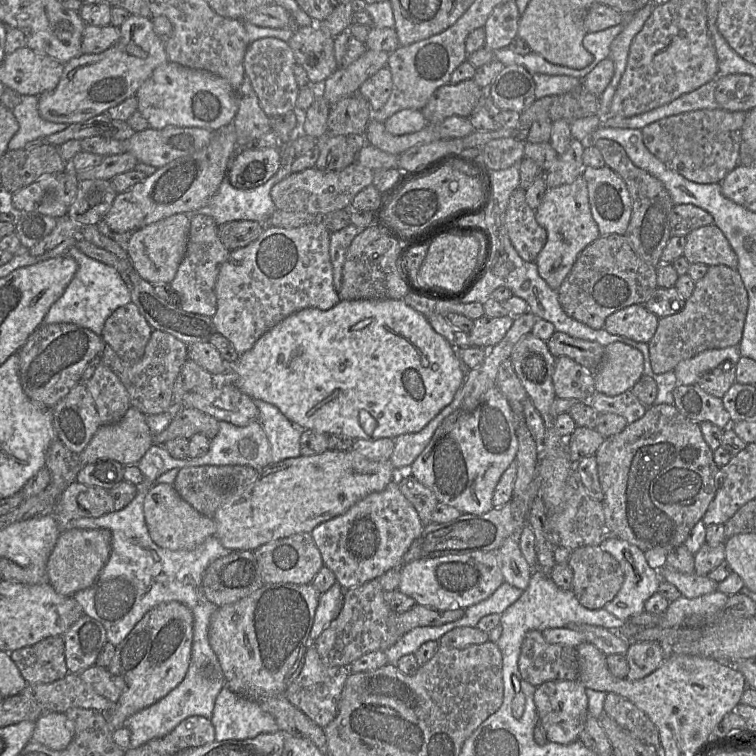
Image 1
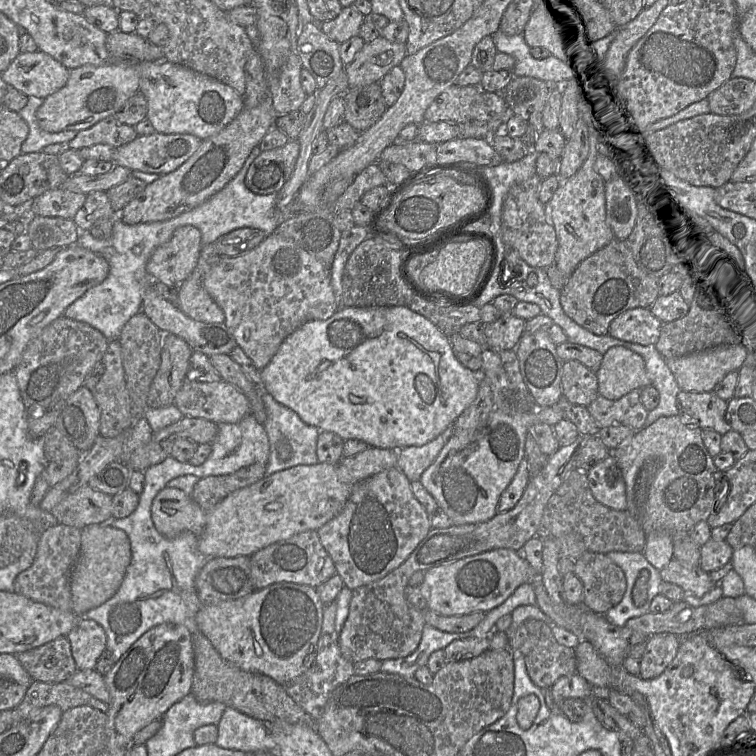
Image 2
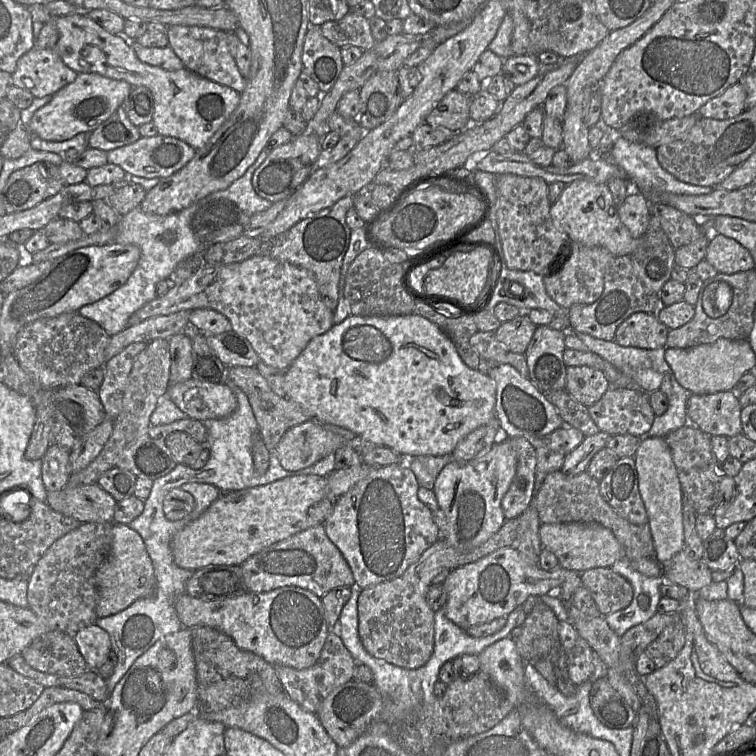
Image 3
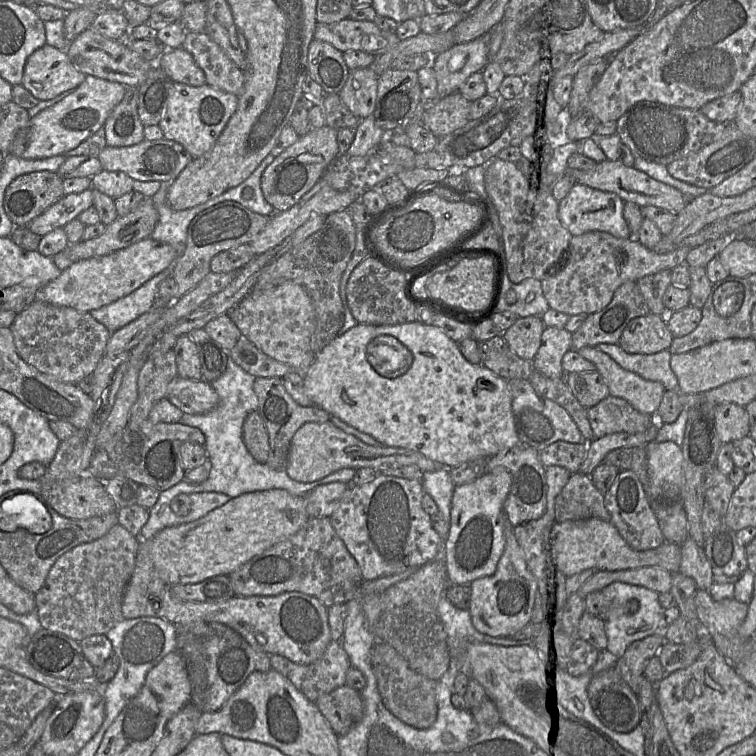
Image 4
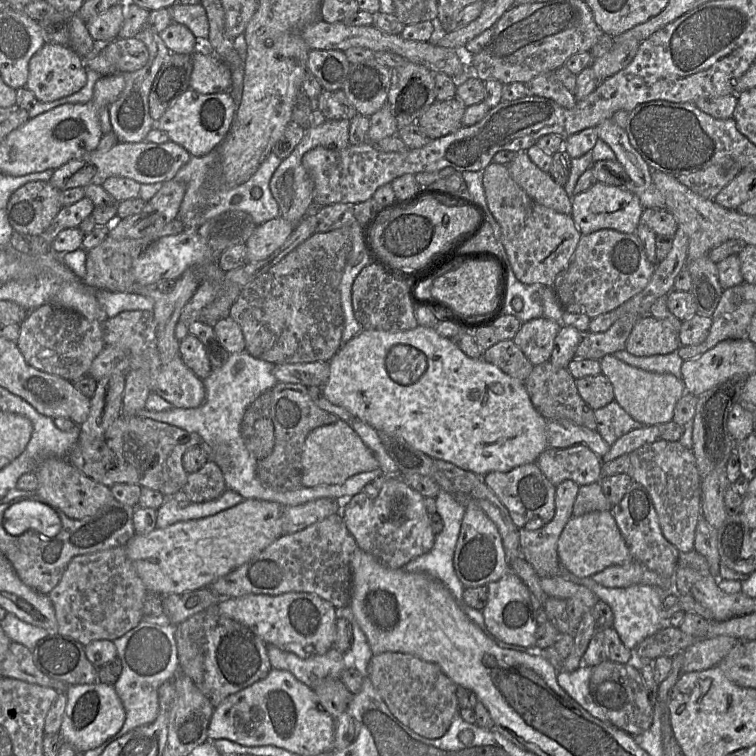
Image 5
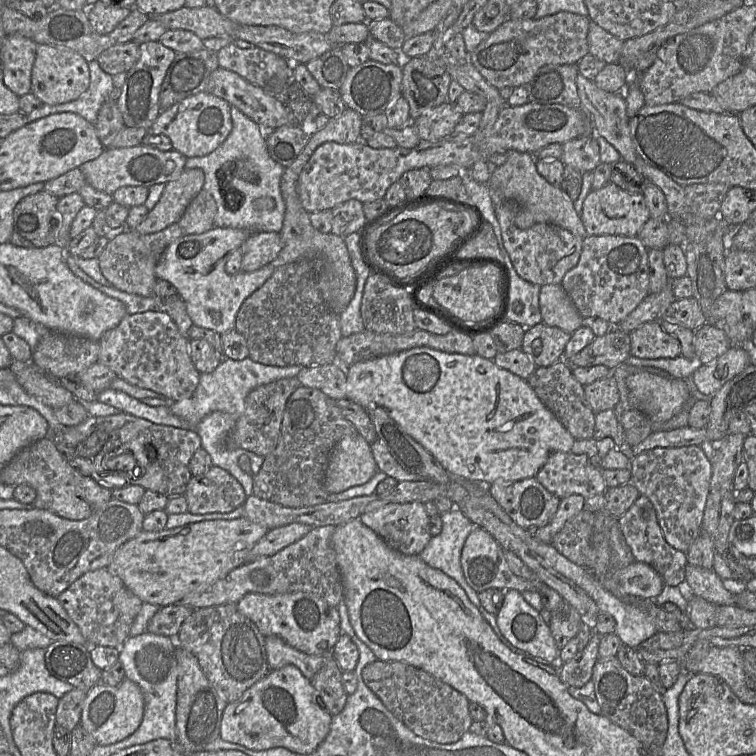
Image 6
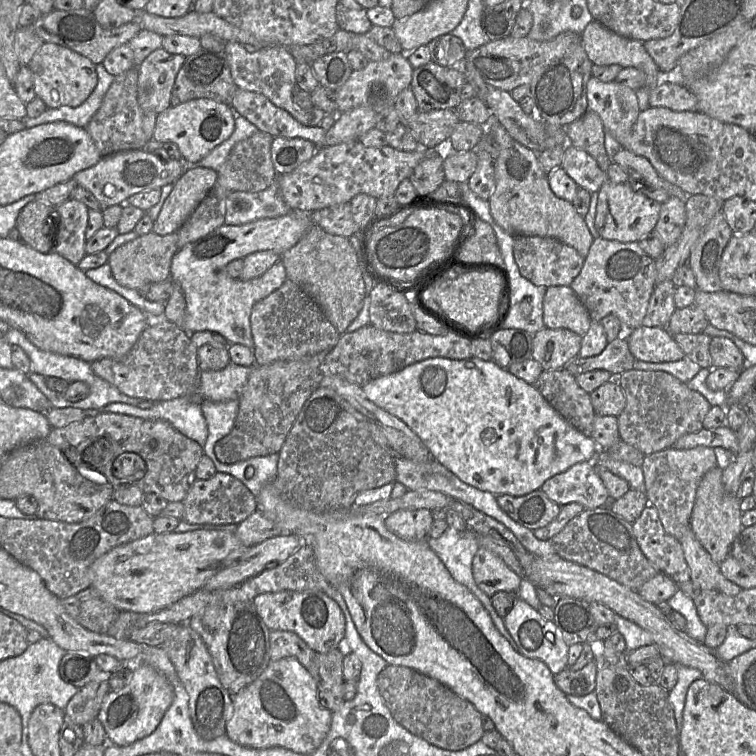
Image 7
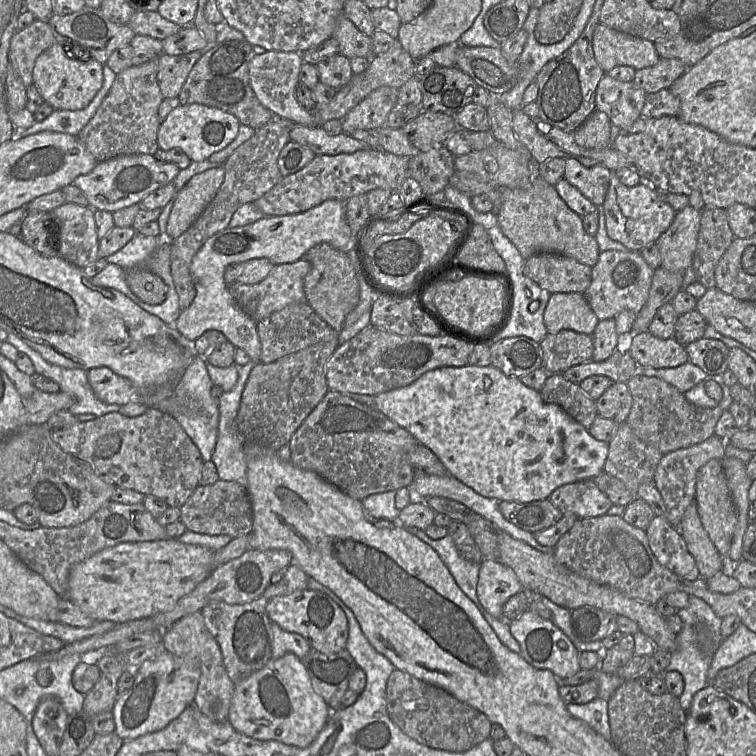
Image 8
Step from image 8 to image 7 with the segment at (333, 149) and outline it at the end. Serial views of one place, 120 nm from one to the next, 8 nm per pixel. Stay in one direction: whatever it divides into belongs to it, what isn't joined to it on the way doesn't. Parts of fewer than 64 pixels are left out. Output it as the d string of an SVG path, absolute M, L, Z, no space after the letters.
M237 88L229 104L236 115L241 115L260 131L273 137L303 138L324 147L326 132L320 126L309 127L297 121L289 112L274 105L266 96Z

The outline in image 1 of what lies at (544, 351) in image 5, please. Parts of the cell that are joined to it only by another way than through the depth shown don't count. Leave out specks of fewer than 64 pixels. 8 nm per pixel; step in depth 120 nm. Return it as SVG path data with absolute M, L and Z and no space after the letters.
M486 315L473 320L473 328L468 333L473 346L490 349L506 335L514 322L514 316L492 318Z

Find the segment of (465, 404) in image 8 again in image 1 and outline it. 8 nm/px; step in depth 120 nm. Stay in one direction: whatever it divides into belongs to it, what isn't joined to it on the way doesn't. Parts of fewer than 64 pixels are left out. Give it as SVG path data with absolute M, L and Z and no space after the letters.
M350 300L339 301L331 309L323 311L307 308L295 312L262 335L253 347L240 355L235 363L228 363L228 371L216 377L218 383L233 384L252 399L276 406L293 424L327 435L342 435L363 440L391 438L421 431L444 407L449 405L464 383L469 369L461 362L456 349L430 325L427 317L407 305L403 300Z

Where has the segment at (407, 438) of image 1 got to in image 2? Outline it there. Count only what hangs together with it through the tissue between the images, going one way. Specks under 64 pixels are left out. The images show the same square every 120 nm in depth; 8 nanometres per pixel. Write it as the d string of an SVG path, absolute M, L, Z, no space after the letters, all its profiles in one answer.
M453 423L423 446L410 446L398 450L396 467L412 481L420 481L422 473L434 462L441 449L453 434Z

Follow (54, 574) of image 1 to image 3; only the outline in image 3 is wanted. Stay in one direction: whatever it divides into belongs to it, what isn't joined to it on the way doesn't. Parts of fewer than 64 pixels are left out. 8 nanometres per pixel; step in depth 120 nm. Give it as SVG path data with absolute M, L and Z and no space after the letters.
M113 522L111 548L95 574L95 584L98 592L98 618L121 612L133 602L155 593L156 578L152 561L141 536L128 525Z

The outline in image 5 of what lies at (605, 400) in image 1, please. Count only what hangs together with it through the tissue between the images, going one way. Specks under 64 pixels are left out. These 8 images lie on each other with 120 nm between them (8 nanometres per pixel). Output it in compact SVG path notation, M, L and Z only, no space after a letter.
M615 400L602 408L594 410L594 414L597 431L609 445L612 445L620 437L632 430L650 426L636 421Z

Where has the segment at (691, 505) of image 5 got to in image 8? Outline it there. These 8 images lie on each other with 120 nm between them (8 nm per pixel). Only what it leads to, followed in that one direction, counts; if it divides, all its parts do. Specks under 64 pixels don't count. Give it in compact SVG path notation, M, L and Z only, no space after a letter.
M713 435L701 443L669 452L661 458L653 482L664 500L667 510L666 519L673 527L680 526L686 509L695 500L696 478L699 469L711 459L722 460L725 457L726 444L727 441Z

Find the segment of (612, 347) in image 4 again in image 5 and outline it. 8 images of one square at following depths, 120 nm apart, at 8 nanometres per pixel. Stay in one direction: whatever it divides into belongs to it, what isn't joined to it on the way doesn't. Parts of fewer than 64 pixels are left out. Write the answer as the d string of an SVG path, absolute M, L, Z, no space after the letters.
M621 350L615 352L613 356L641 370L659 374L671 374L678 379L682 379L681 366L684 360L679 357L677 352L666 355L641 357L634 356L625 350Z

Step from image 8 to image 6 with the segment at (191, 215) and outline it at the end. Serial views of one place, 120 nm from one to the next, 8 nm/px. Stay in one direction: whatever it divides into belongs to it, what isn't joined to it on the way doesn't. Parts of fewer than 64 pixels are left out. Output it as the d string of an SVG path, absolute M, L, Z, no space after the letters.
M184 169L177 179L165 184L159 201L134 231L151 234L178 223L189 203L202 190L204 181L205 175L201 169Z

